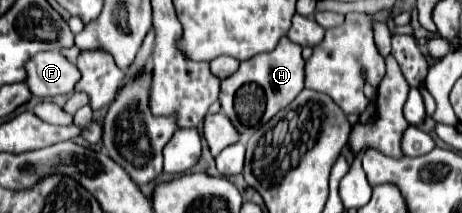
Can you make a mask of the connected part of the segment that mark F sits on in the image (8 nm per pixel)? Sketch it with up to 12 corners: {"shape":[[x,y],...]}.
{"shape":[[62,52],[26,64],[38,98],[72,94],[80,70]]}

